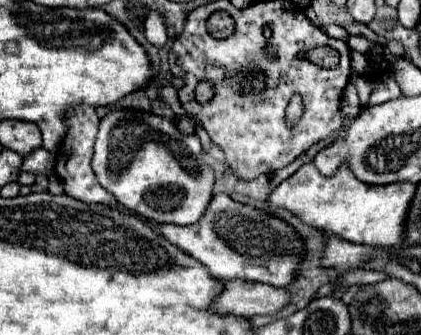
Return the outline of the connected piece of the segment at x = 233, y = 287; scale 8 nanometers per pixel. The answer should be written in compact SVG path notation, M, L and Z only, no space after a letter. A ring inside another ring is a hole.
M226 280L226 288L214 302L214 310L222 314L276 314L286 304L290 304L292 294L286 288L276 288L270 284L258 284L250 280Z

